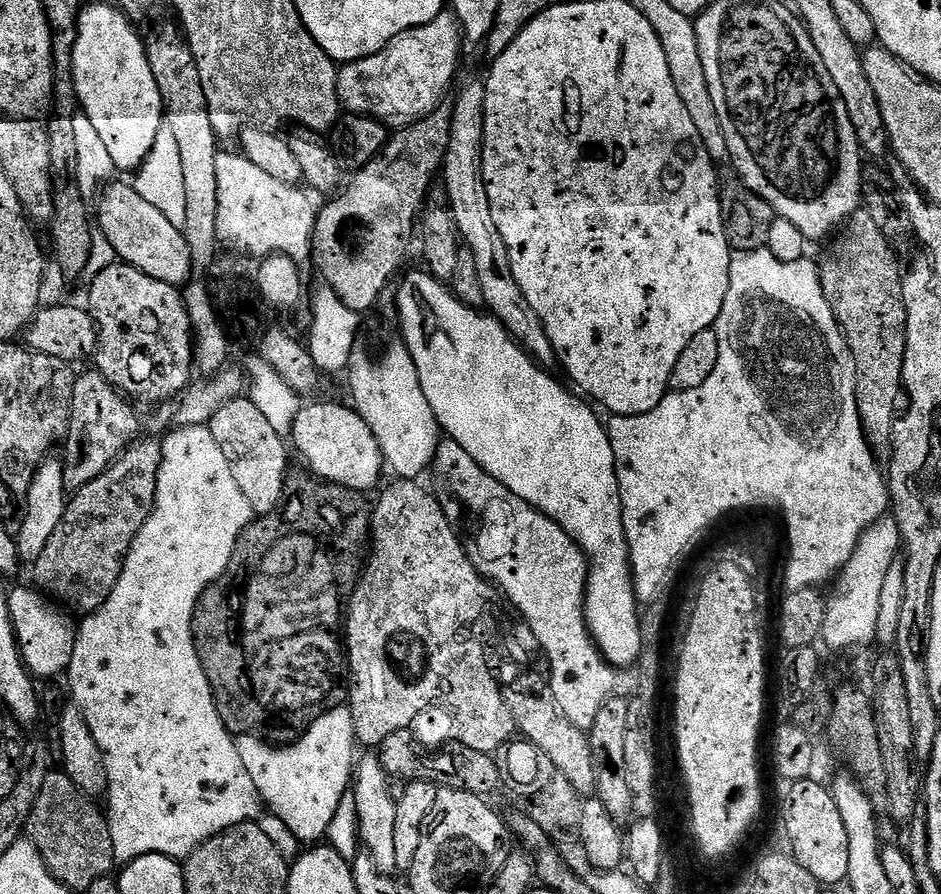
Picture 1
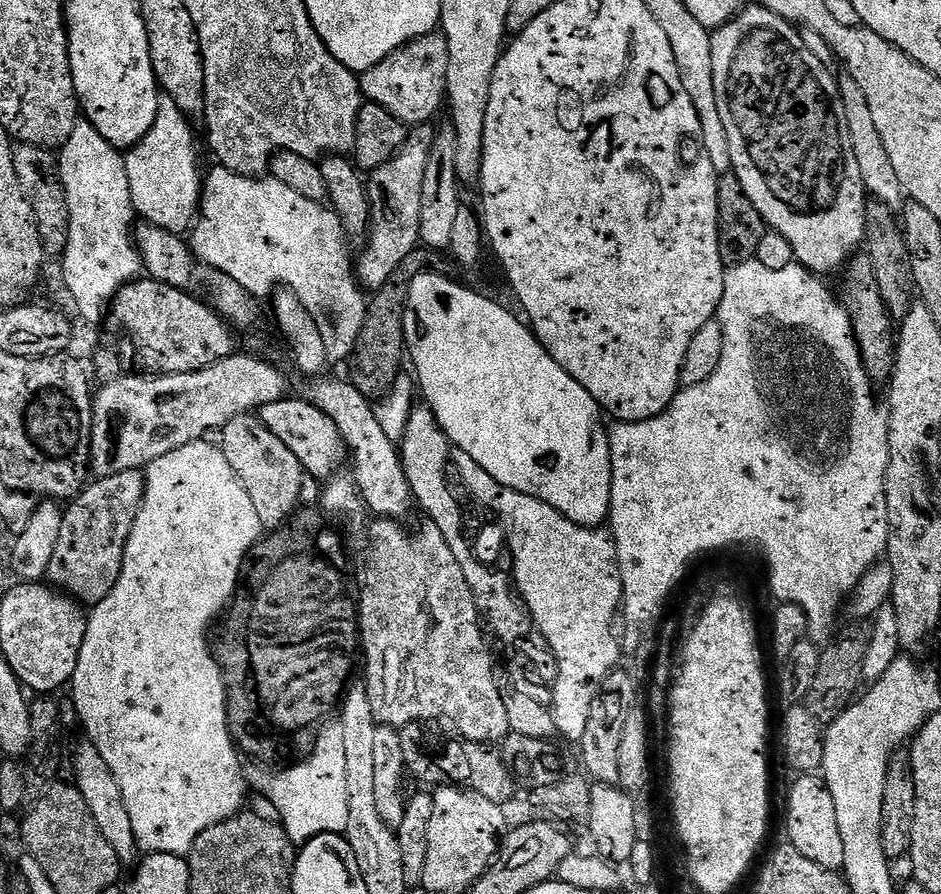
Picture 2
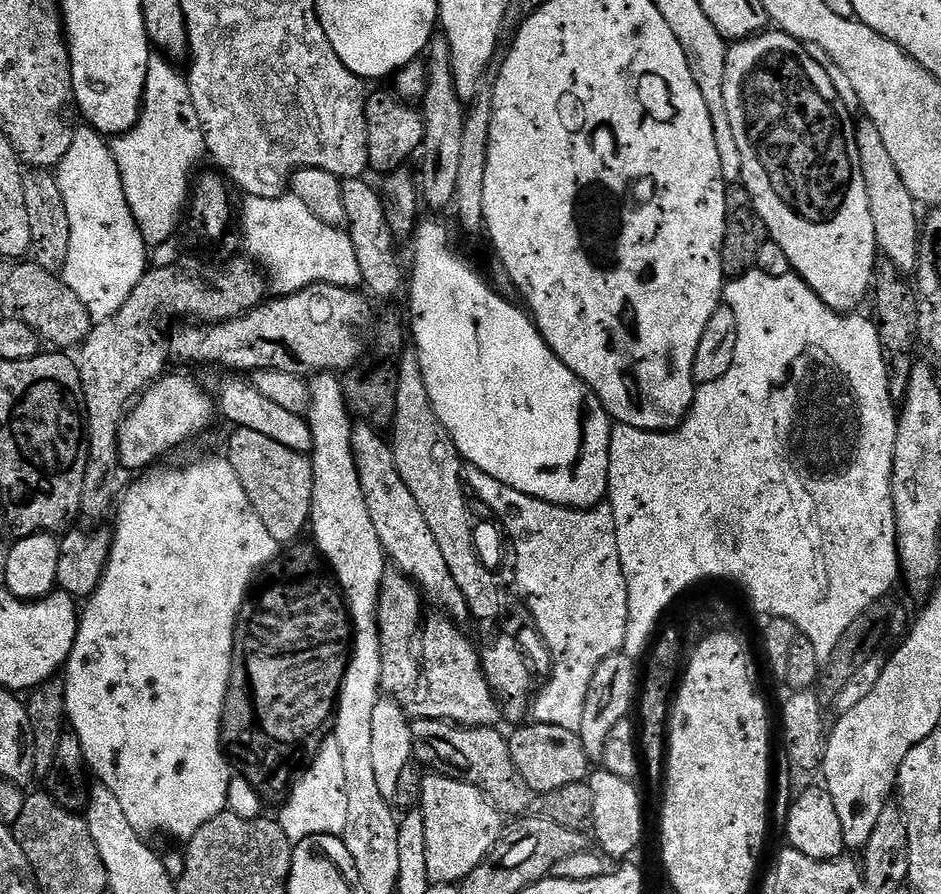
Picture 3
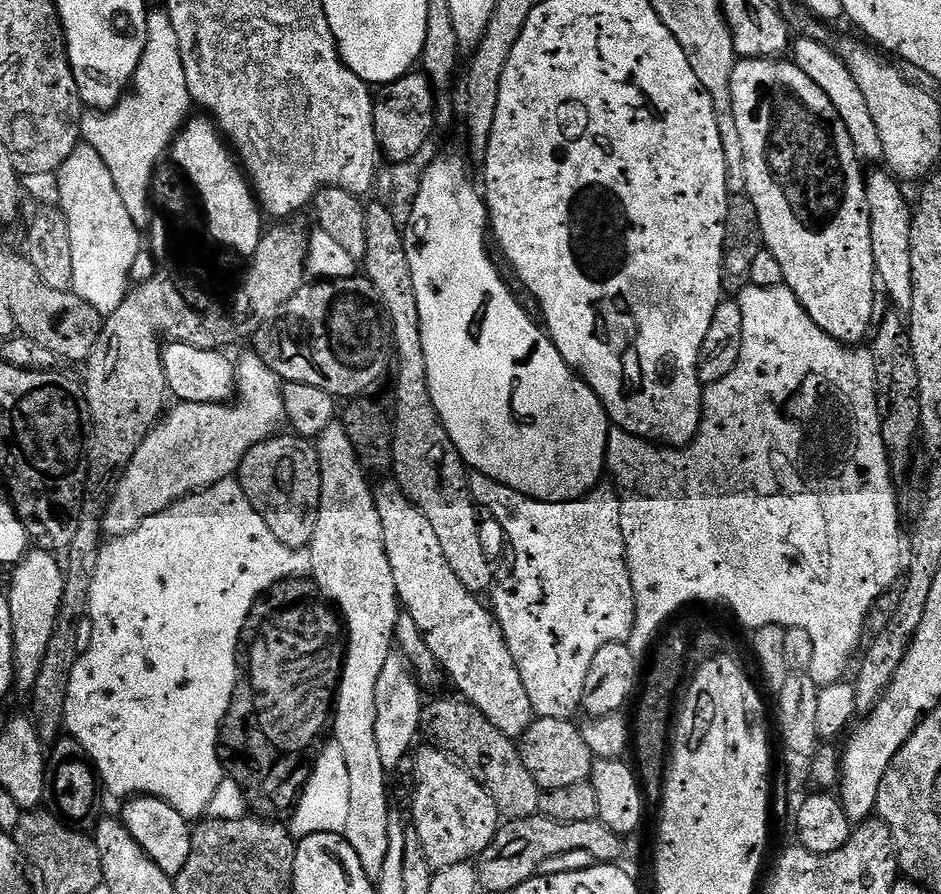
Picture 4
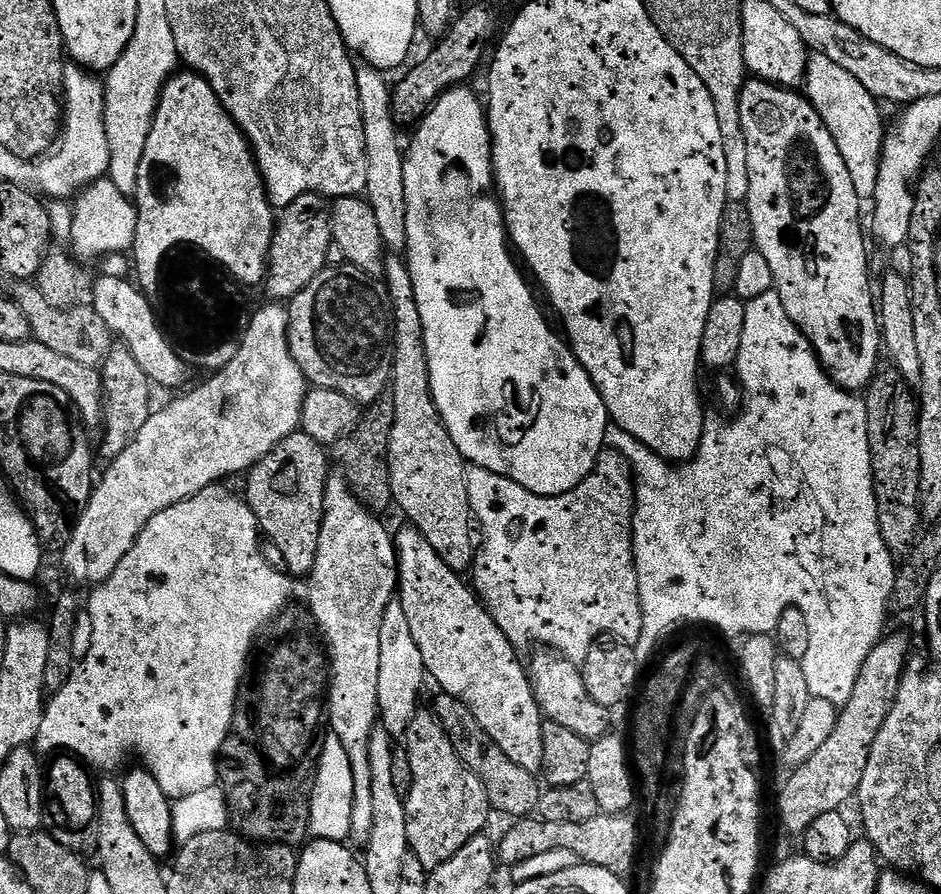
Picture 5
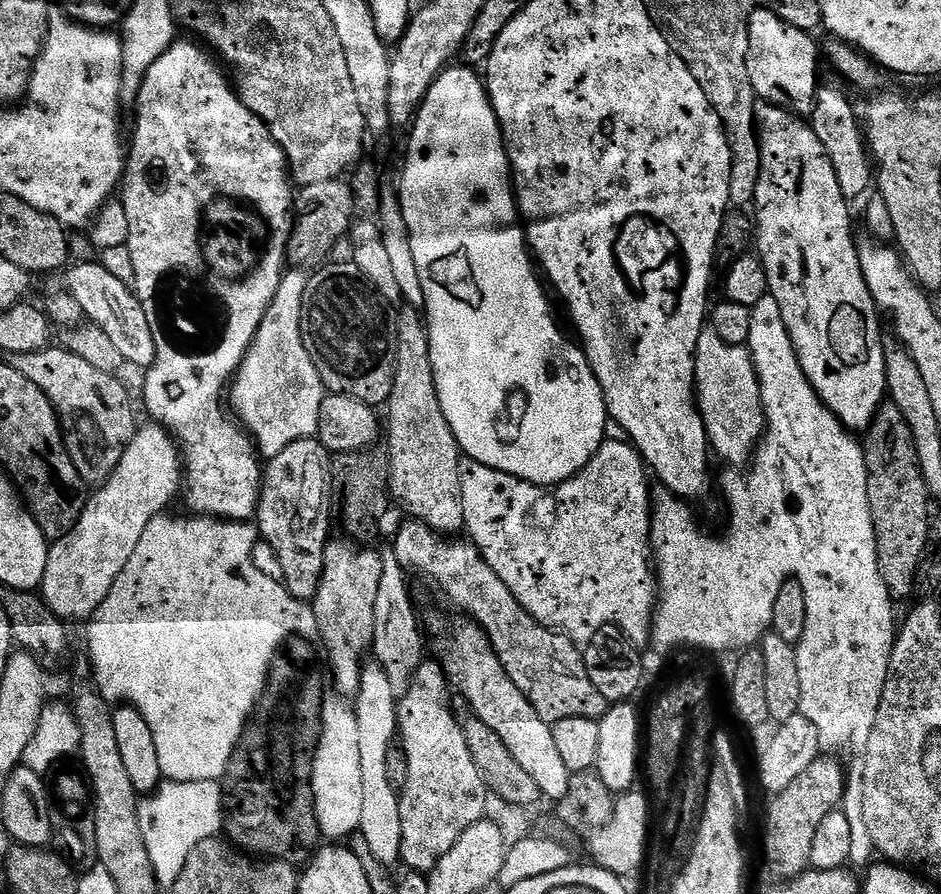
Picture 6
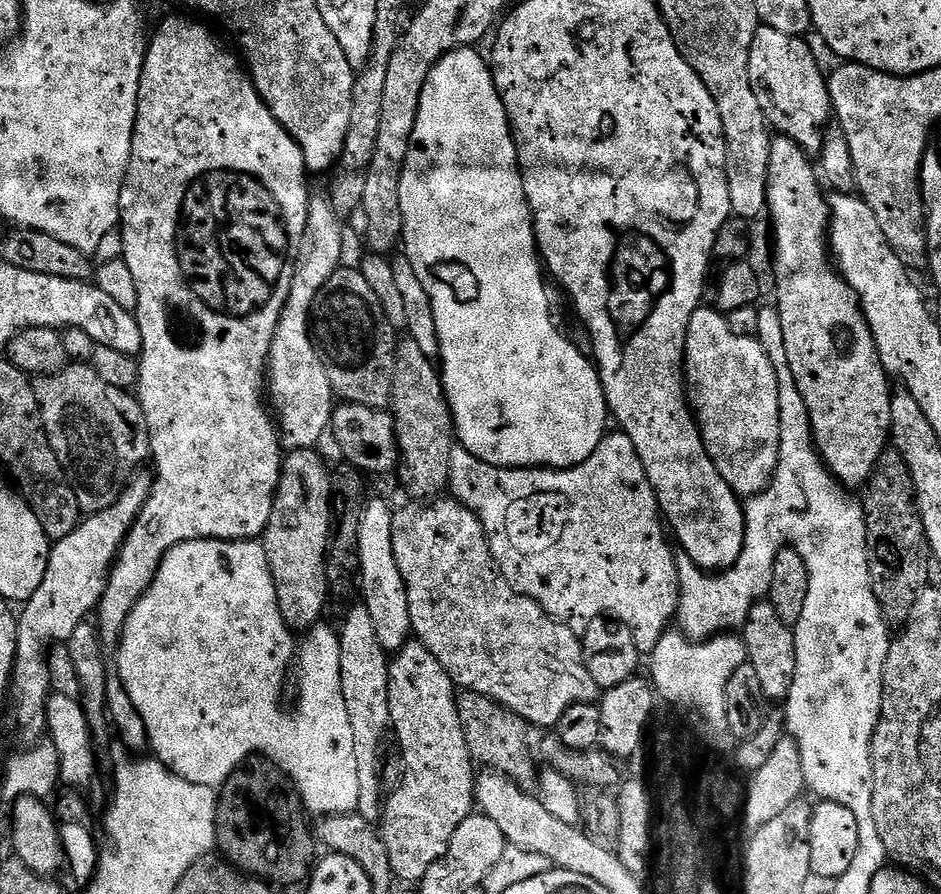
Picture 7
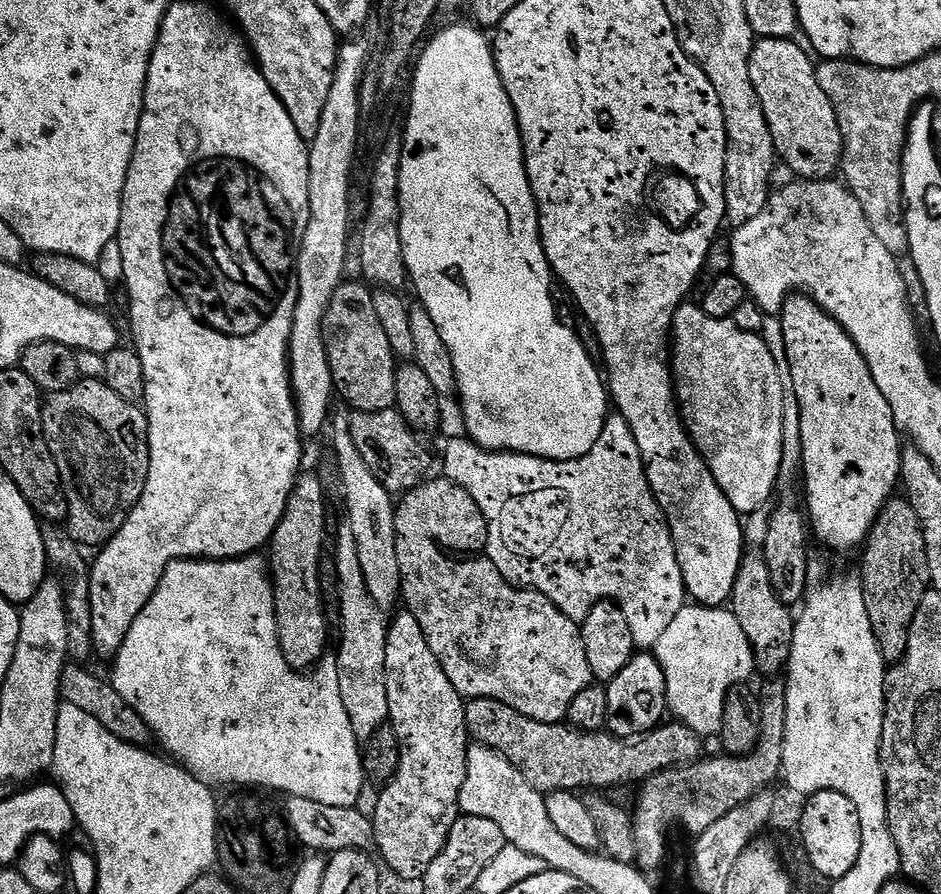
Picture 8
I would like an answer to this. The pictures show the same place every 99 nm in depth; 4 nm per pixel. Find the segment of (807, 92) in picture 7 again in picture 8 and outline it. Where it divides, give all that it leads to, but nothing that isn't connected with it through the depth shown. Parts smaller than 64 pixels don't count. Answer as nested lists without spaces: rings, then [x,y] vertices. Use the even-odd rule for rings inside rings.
[[[778,38],[757,39],[753,43],[750,54],[750,82],[754,82],[754,90],[762,102],[762,114],[766,114],[766,122],[770,126],[770,134],[776,144],[776,155],[782,164],[785,164],[793,172],[793,177],[799,178],[801,181],[830,180],[842,168],[844,135],[838,126],[834,106],[830,102],[830,98],[826,98],[826,94],[816,77],[817,65],[812,64],[813,57],[807,51],[804,53],[795,44],[796,42],[792,38],[786,40],[779,40]]]

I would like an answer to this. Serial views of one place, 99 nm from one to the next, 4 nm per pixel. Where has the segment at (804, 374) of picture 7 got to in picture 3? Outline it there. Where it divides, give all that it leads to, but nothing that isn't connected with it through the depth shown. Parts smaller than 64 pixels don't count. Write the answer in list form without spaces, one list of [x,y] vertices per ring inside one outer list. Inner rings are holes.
[[[765,30],[756,33],[754,36],[748,37],[746,40],[737,40],[729,47],[726,54],[726,62],[724,66],[724,81],[722,82],[722,98],[726,102],[726,118],[730,118],[730,130],[734,130],[734,142],[738,142],[738,154],[742,156],[742,174],[740,180],[742,181],[742,187],[748,191],[750,198],[754,202],[754,206],[758,210],[758,214],[762,218],[762,222],[766,226],[771,243],[782,246],[782,254],[786,254],[788,259],[788,267],[795,275],[800,276],[806,282],[806,286],[810,286],[810,290],[814,290],[814,294],[818,294],[818,298],[822,298],[822,302],[826,302],[828,308],[832,308],[834,311],[841,314],[851,313],[860,303],[865,303],[866,297],[869,295],[872,286],[872,273],[875,272],[878,263],[878,249],[876,247],[876,235],[874,234],[874,218],[870,218],[870,201],[866,199],[866,186],[862,186],[862,174],[860,168],[856,165],[856,145],[854,143],[854,128],[850,123],[848,125],[848,119],[850,119],[850,113],[844,108],[843,102],[840,101],[838,94],[835,92],[834,82],[828,77],[827,69],[825,65],[815,60],[817,57],[813,55],[811,51],[805,45],[801,44],[799,40],[795,40],[793,36],[787,36],[785,32],[779,30]]]

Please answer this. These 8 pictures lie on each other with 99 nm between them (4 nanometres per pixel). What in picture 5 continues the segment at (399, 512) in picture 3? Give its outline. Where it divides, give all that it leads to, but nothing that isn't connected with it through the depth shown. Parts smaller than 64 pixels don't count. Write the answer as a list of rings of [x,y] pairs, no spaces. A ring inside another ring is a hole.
[[[411,526],[394,536],[396,542],[396,575],[398,577],[398,599],[406,610],[406,622],[410,622],[410,630],[414,643],[422,653],[425,673],[441,687],[440,690],[450,697],[457,698],[478,720],[482,730],[498,742],[502,754],[510,758],[510,762],[522,766],[522,770],[536,774],[543,769],[542,734],[545,717],[540,711],[540,703],[532,689],[532,677],[529,669],[516,657],[517,645],[510,643],[506,634],[494,622],[492,615],[484,607],[479,595],[466,583],[461,573],[450,570],[442,558],[438,558],[438,550],[426,542],[419,530]]]

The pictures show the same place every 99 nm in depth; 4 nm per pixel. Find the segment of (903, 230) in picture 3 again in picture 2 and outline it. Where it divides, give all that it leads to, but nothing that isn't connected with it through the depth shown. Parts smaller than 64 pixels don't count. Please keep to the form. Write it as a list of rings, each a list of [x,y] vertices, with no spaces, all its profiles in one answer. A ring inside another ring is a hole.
[[[844,74],[841,77],[838,80],[838,103],[842,109],[844,131],[850,142],[850,150],[854,150],[854,159],[858,161],[858,174],[862,174],[865,193],[880,203],[877,205],[896,210],[900,203],[905,203],[904,187],[898,182],[898,174],[894,174],[894,166],[886,154],[882,137],[878,134],[878,126],[874,126],[870,106],[866,106],[866,94],[862,94],[862,86],[858,86],[852,76]]]

